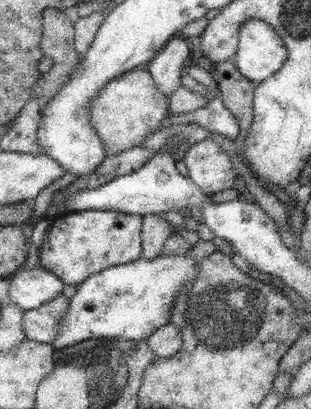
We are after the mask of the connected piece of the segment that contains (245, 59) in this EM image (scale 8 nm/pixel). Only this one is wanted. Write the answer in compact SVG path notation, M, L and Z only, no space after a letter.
M251 18L240 27L238 50L233 59L240 74L249 81L256 84L274 76L284 66L288 55L289 50L282 37L267 22Z

